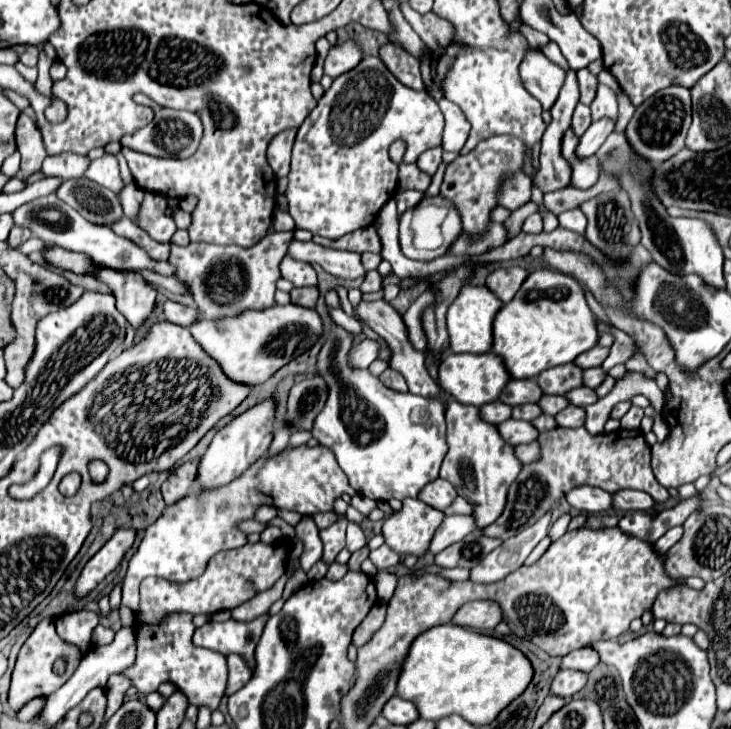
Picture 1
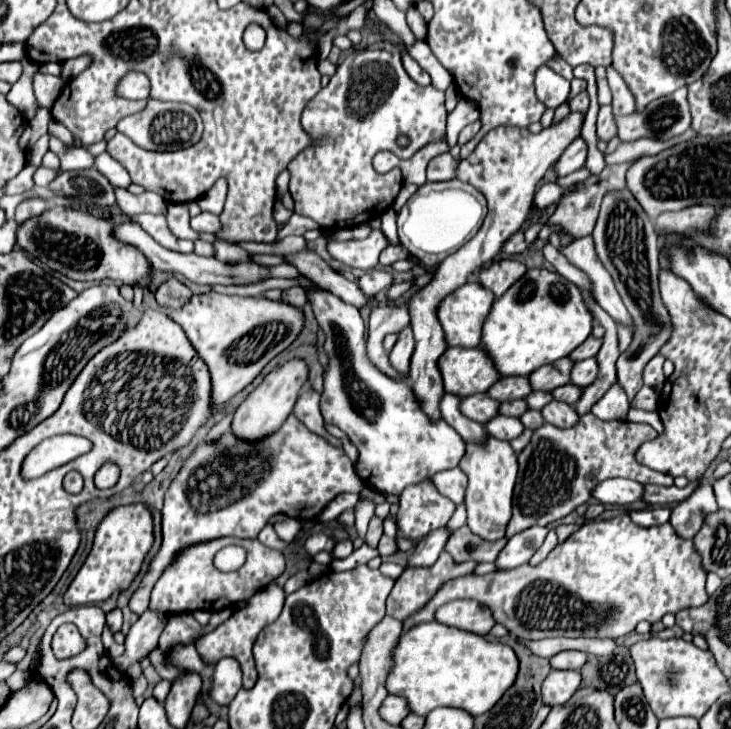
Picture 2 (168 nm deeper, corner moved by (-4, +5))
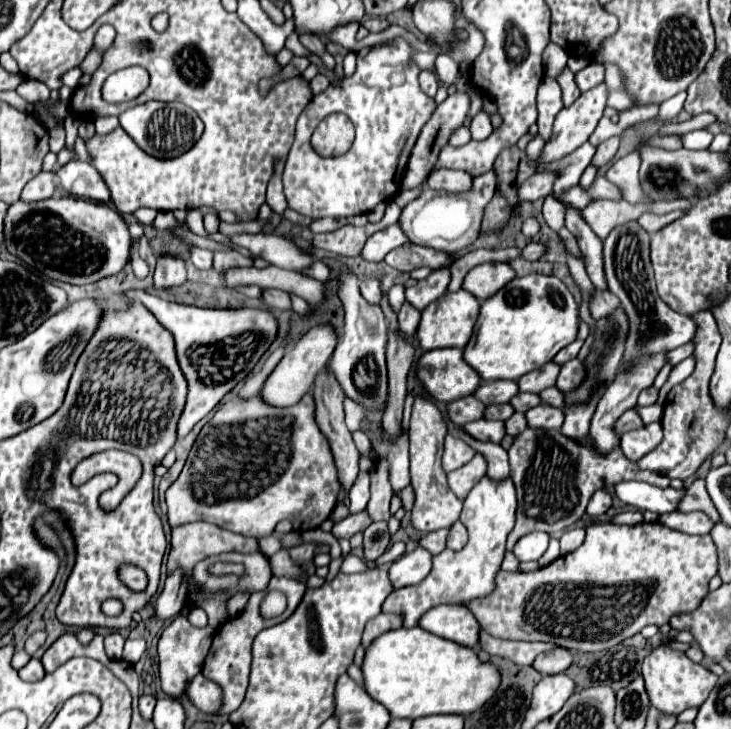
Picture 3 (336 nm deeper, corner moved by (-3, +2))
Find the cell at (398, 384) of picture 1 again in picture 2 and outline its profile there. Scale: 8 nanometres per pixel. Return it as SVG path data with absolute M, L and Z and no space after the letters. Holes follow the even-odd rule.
M404 326L404 330L398 334L398 342L394 344L392 352L390 352L390 362L396 370L408 374L410 368L410 356L414 352L414 334L412 334L412 326Z

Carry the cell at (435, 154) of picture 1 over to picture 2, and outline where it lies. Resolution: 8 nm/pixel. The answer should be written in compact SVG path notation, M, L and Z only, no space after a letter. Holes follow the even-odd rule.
M450 152L432 158L428 164L428 182L442 182L442 180L456 178L458 164L460 164L460 160L456 160Z

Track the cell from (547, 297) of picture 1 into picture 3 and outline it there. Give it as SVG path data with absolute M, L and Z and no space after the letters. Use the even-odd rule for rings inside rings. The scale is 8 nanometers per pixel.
M525 275L509 281L501 291L481 303L481 313L475 325L475 335L471 343L463 349L463 359L477 369L483 381L491 379L521 379L525 373L543 367L553 361L553 357L577 339L579 331L579 307L567 289L567 285L553 275Z

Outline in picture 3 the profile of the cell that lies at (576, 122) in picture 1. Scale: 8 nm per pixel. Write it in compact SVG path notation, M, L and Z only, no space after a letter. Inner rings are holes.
M565 73L565 75L561 75L561 77L557 79L559 85L561 85L561 89L563 89L563 103L565 103L565 107L573 105L573 103L579 99L579 95L581 95L581 91L577 89L573 77L575 77L573 73Z

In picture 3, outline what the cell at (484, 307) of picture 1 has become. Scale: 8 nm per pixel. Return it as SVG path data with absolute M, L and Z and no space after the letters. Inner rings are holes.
M459 289L455 293L445 293L437 301L433 301L431 307L427 307L421 313L421 323L417 329L417 339L421 349L431 351L431 349L443 349L443 347L459 347L467 345L467 341L473 335L473 327L479 315L479 299L475 299L469 291Z

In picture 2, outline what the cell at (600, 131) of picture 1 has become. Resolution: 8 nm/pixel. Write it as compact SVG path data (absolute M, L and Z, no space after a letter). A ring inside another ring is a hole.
M578 138L576 142L572 142L566 148L566 152L558 158L558 162L554 164L556 176L562 178L562 176L566 176L566 174L570 174L570 172L574 172L578 168L582 168L584 162L586 162L586 152L588 152L586 150L586 142L582 138Z

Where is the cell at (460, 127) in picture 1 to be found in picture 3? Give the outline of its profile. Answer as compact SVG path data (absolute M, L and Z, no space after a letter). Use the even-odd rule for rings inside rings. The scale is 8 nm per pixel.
M479 113L479 115L471 121L469 131L471 131L471 137L473 137L473 139L487 139L487 137L491 135L491 131L493 131L493 125L491 125L491 121L489 121L489 115L487 115L487 113Z

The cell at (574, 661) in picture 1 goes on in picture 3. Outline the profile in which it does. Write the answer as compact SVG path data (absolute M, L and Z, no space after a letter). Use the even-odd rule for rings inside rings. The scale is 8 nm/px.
M553 649L551 653L541 653L535 659L535 669L541 675L557 675L565 673L573 665L573 653L567 649Z

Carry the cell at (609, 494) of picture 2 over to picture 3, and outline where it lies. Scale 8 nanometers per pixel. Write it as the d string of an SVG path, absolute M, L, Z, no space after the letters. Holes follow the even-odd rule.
M621 481L615 485L615 497L625 505L637 507L639 511L655 511L661 515L677 509L683 491L677 491L673 487L661 489L643 481Z

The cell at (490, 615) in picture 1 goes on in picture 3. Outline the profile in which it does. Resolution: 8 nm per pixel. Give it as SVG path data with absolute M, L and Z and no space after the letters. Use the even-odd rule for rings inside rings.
M439 605L429 609L419 625L449 641L457 641L465 647L475 647L479 641L479 621L465 605Z

